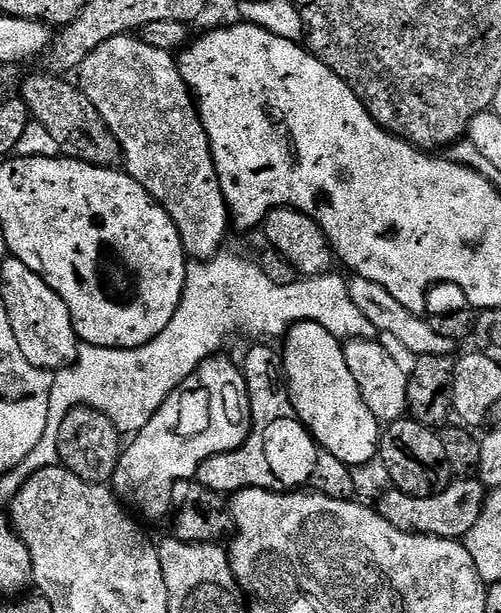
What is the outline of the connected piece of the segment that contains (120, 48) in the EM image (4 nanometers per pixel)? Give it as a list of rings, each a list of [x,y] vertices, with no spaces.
[[[125,35],[99,45],[81,63],[78,76],[79,88],[83,89],[86,99],[94,103],[98,115],[102,115],[106,127],[110,127],[114,139],[118,139],[127,173],[142,183],[157,202],[175,217],[189,258],[215,257],[221,252],[223,245],[220,244],[230,230],[230,214],[208,136],[200,122],[200,110],[196,107],[192,90],[182,79],[177,58],[171,52],[142,43],[137,35]]]

